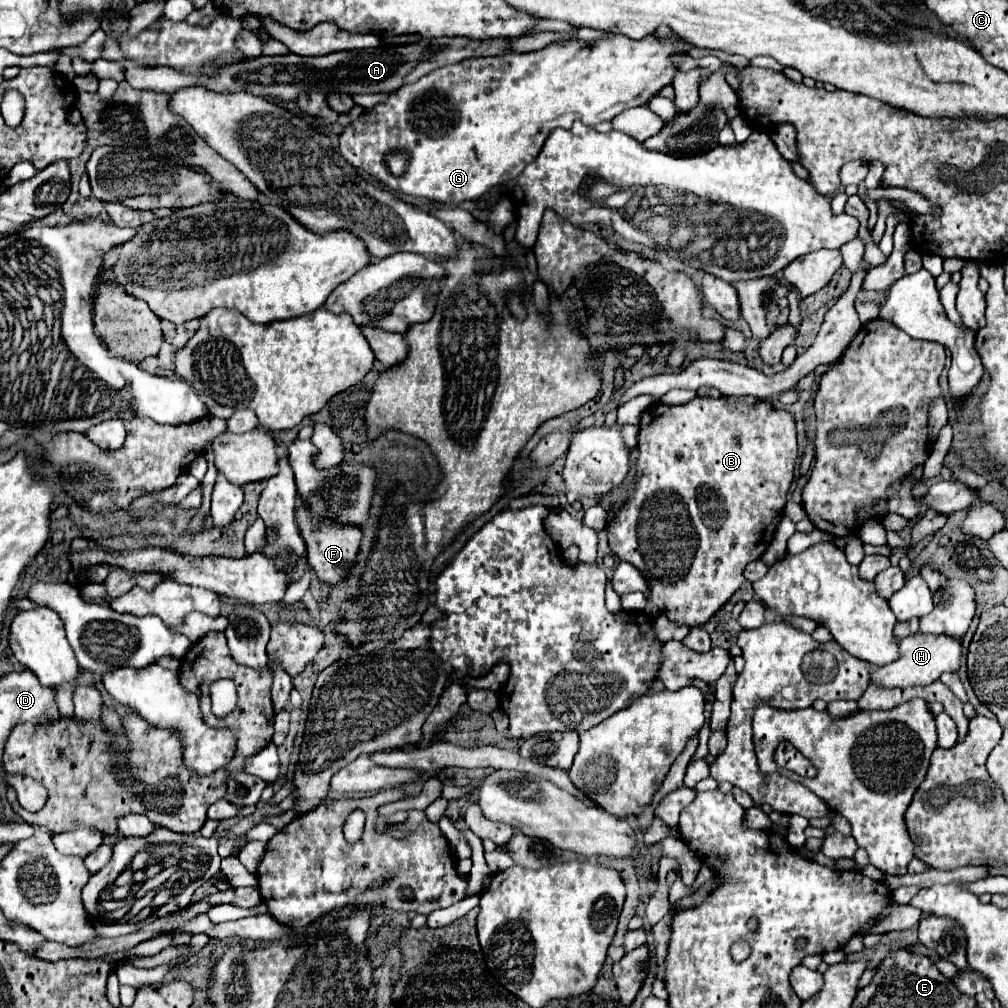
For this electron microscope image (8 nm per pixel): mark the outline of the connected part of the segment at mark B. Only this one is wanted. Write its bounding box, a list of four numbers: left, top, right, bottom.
[606,397,798,629]

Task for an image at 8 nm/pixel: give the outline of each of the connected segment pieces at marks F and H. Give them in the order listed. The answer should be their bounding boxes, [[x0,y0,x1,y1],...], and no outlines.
[[296,505,362,585],[870,633,960,689]]

